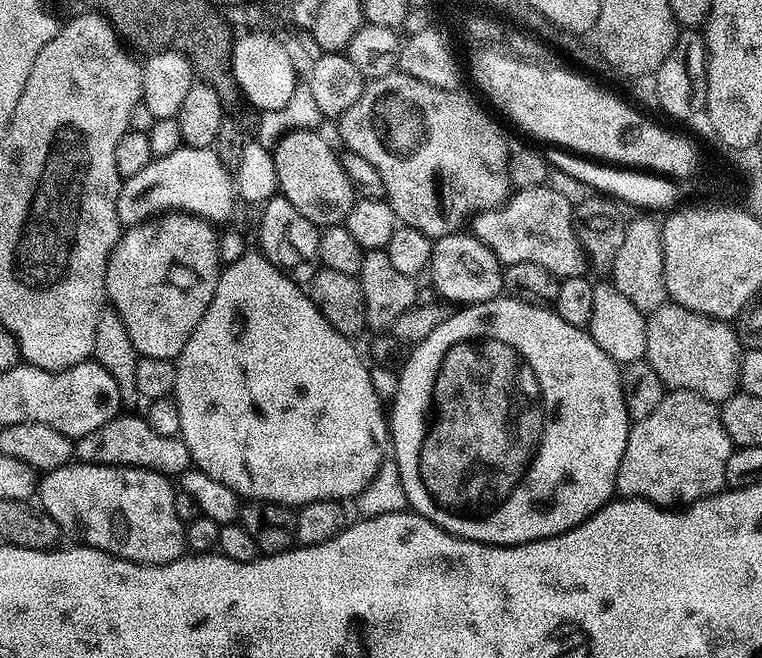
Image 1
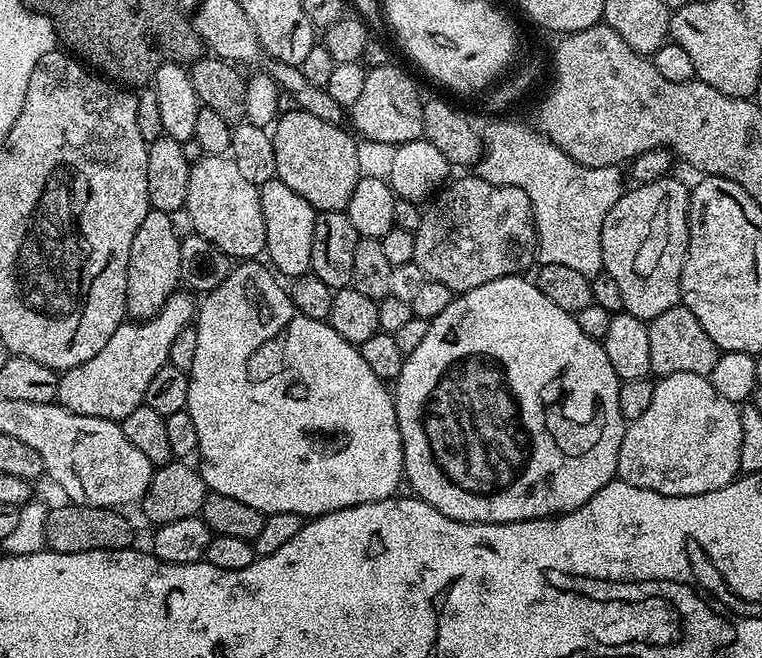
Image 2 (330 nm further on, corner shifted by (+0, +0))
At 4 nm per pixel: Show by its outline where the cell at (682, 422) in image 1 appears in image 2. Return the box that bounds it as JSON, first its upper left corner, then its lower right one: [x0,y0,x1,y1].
[616,374,742,496]

